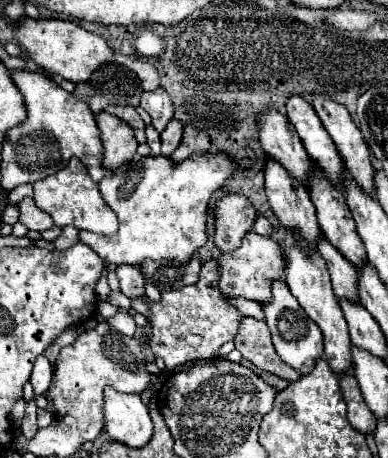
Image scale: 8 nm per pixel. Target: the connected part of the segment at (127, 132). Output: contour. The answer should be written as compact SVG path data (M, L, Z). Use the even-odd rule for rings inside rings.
M108 112L96 114L96 124L102 138L102 168L104 170L118 170L122 164L130 162L136 154L138 142L134 138L134 130L116 116Z

